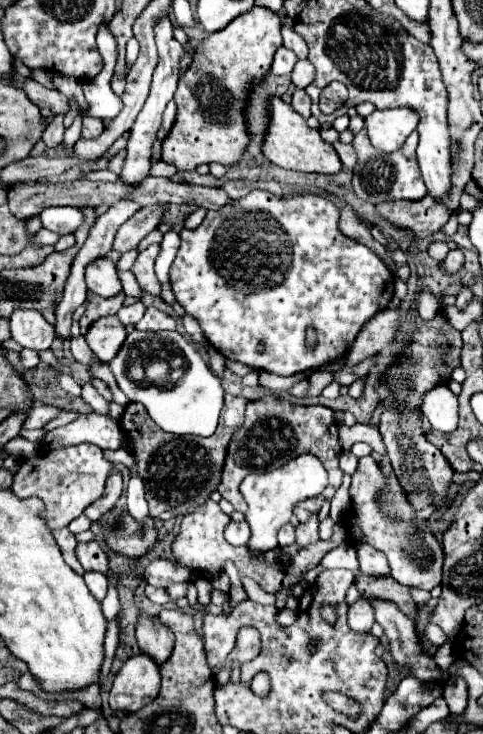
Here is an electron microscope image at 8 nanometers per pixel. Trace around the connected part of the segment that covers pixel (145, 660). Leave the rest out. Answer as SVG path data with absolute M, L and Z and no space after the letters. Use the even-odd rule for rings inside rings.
M131 656L115 676L109 706L117 712L137 712L159 694L159 666L147 656Z

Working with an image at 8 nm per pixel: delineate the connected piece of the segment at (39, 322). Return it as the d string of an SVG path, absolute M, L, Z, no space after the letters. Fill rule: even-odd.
M15 310L11 314L11 336L29 350L45 350L55 340L53 326L37 310Z

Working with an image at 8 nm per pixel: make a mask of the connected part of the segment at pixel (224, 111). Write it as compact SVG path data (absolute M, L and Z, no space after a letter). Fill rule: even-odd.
M253 6L249 14L241 14L241 18L229 22L225 30L207 36L197 48L189 70L185 70L185 74L179 78L179 88L173 98L177 104L177 120L169 130L169 136L163 140L163 162L173 164L177 170L193 170L195 166L209 162L221 162L225 166L235 164L241 158L245 146L249 144L243 118L247 86L269 72L273 54L281 44L281 18L279 14L273 14L263 6Z

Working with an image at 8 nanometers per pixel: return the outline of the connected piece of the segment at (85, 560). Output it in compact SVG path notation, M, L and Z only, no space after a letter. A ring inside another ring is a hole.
M95 540L77 544L77 560L81 562L81 566L83 566L87 572L107 574L107 570L109 570L107 554L103 552L103 548L101 548Z

